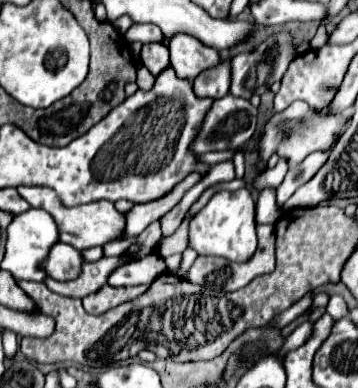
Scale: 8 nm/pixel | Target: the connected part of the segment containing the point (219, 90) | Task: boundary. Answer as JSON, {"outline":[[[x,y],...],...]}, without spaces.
{"outline":[[[224,59],[224,67],[214,67],[212,71],[204,71],[200,79],[194,81],[194,93],[196,97],[204,99],[220,99],[228,95],[230,87],[230,61]]]}

